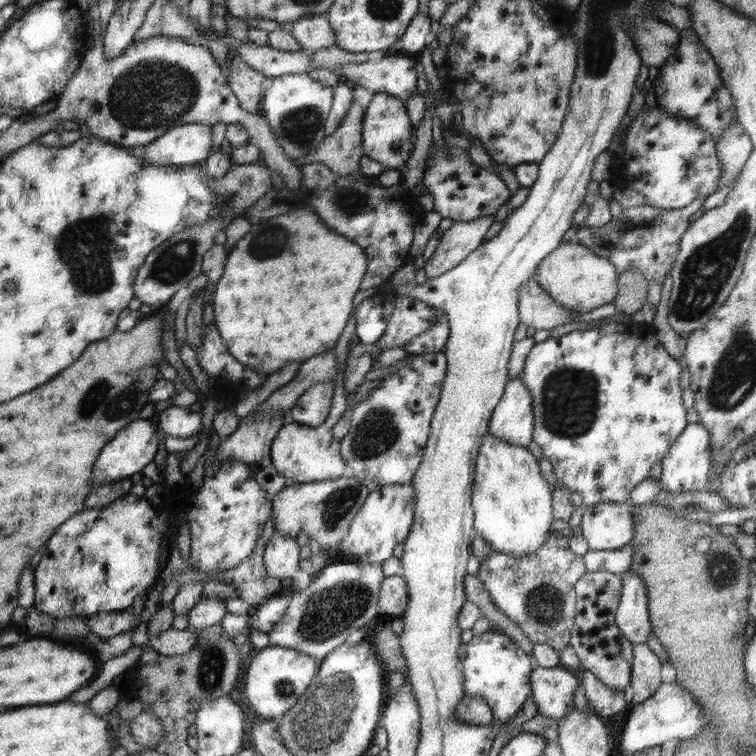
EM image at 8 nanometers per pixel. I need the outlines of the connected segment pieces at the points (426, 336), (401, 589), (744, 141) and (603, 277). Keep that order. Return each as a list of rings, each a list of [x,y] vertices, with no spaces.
[[[434,307],[436,319],[428,330],[414,335],[410,341],[401,346],[409,355],[426,355],[429,353],[442,352],[447,345],[451,332],[451,325],[448,315],[444,311]]]
[[[401,573],[382,580],[378,594],[381,615],[401,617],[408,604],[407,585]]]
[[[732,121],[730,129],[724,130],[722,138],[715,142],[719,158],[723,163],[723,176],[718,190],[726,187],[744,168],[753,149],[749,135],[738,121]]]
[[[576,239],[564,242],[539,265],[534,279],[568,310],[585,313],[614,302],[619,294],[619,270],[610,259],[597,255]]]

